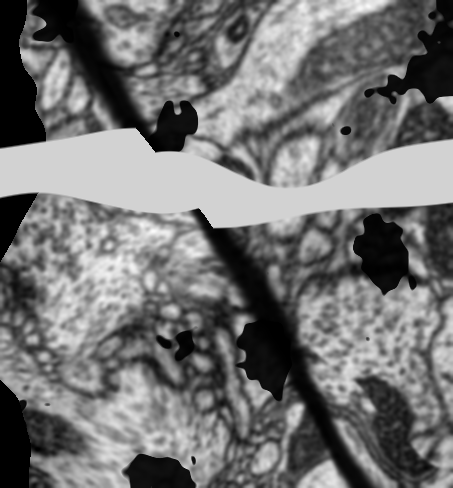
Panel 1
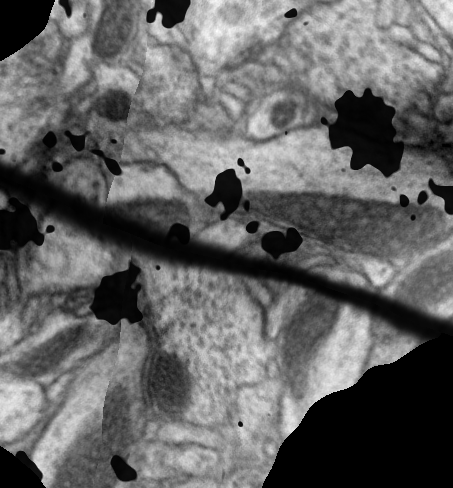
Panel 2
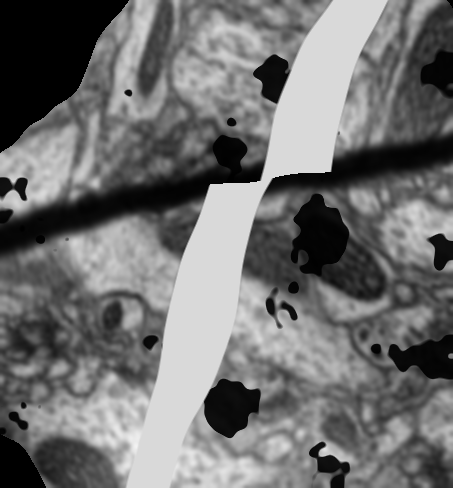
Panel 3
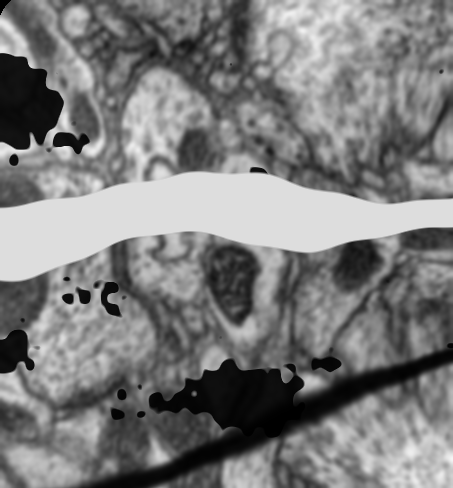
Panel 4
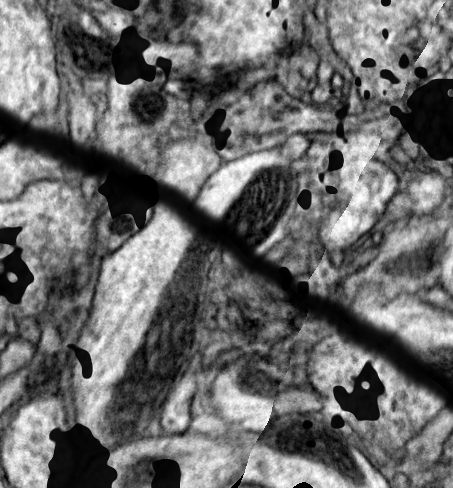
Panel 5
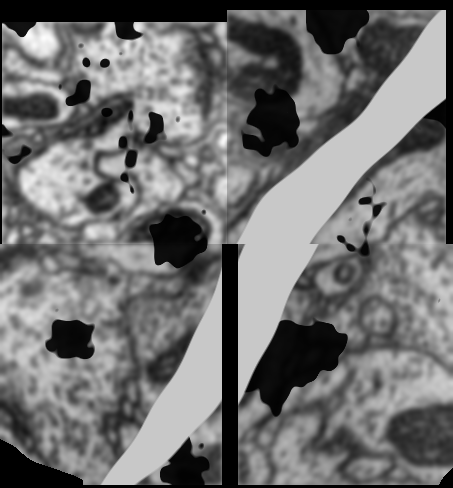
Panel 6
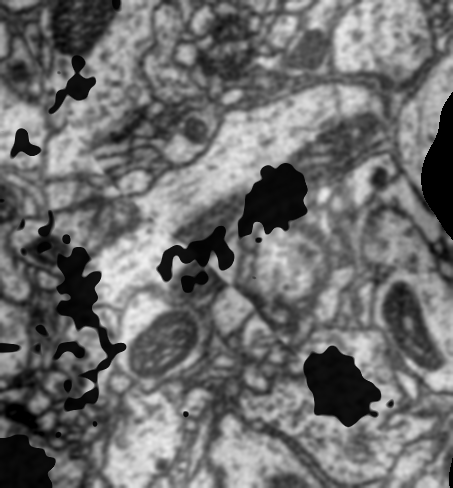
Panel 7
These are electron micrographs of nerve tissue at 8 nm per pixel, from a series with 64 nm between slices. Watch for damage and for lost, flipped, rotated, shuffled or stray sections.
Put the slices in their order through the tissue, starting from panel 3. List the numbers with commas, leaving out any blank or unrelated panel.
3, 7, 5, 2, 1, 6, 4

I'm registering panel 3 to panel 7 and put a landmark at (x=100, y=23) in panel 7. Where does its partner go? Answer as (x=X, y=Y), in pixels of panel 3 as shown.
(x=74, y=445)

